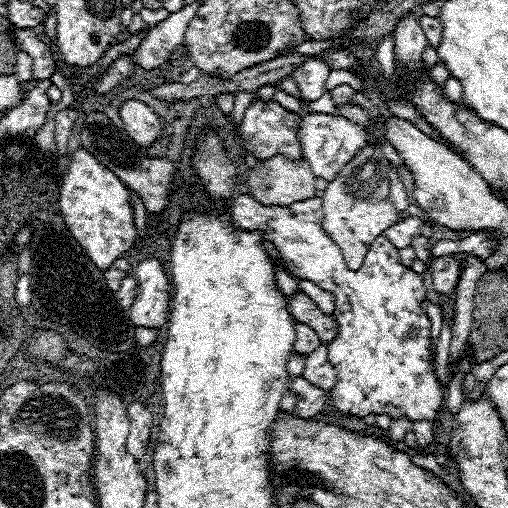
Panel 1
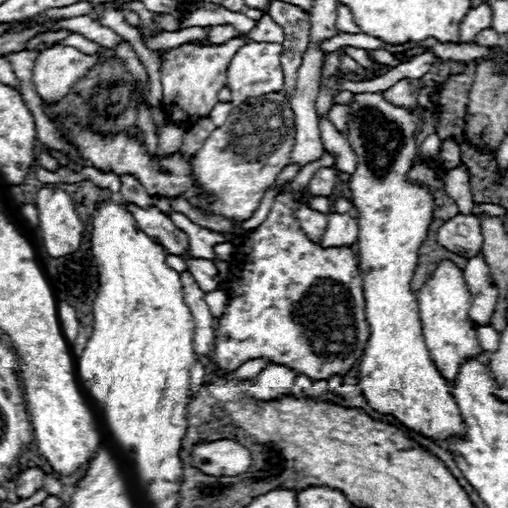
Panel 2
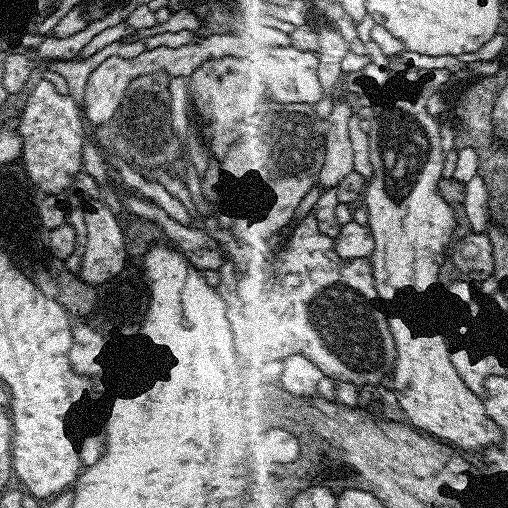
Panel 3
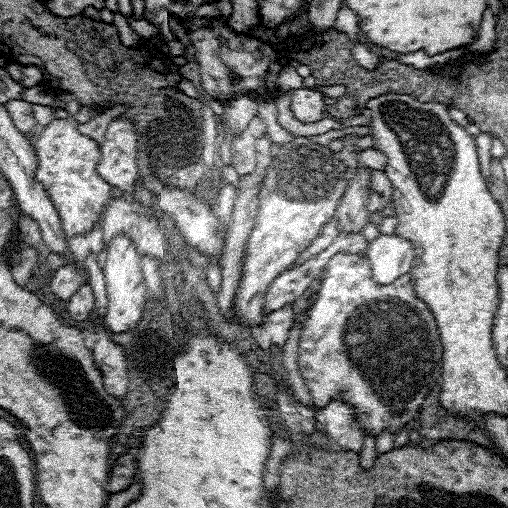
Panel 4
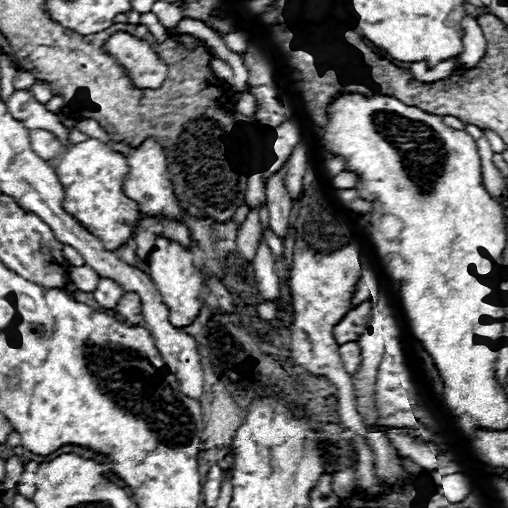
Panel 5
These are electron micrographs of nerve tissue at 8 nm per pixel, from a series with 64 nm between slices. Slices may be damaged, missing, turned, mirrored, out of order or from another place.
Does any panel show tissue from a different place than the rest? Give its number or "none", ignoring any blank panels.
none

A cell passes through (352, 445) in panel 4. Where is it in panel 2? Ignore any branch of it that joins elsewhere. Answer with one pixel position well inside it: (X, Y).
(275, 382)

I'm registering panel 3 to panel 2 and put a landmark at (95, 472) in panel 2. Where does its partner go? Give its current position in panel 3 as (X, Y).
(70, 504)

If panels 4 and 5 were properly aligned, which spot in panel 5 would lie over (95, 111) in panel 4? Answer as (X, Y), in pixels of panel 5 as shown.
(124, 127)

